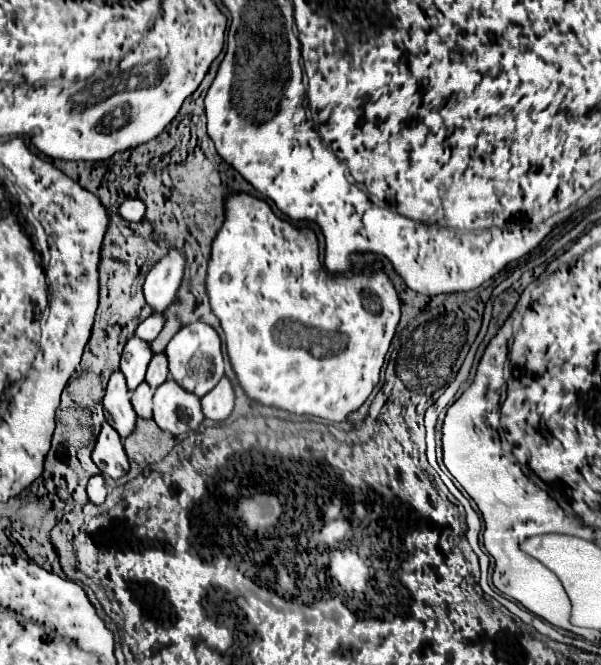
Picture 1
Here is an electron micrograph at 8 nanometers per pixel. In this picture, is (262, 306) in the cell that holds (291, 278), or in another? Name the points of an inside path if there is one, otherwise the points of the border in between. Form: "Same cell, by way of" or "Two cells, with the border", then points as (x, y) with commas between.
Same cell, by way of (294, 300), (278, 309)

